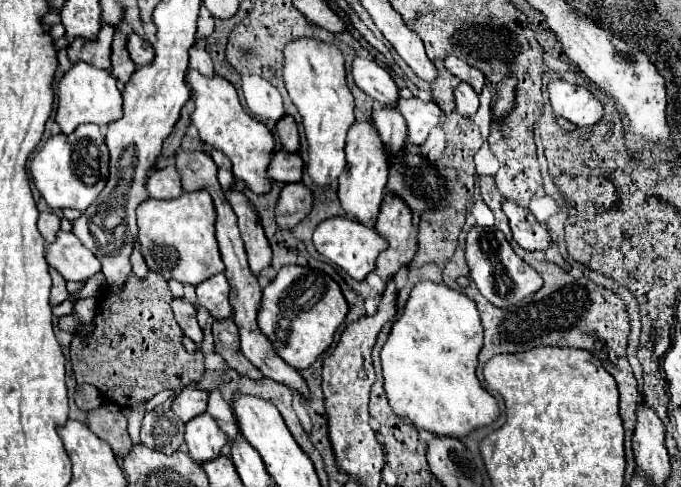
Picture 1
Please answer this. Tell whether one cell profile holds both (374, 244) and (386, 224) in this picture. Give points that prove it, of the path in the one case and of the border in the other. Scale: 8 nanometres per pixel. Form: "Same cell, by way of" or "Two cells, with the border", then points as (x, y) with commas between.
Two cells, with the border (374, 227), (377, 230), (377, 233), (381, 237), (383, 237), (383, 239), (387, 242), (387, 248), (377, 257), (375, 270)

